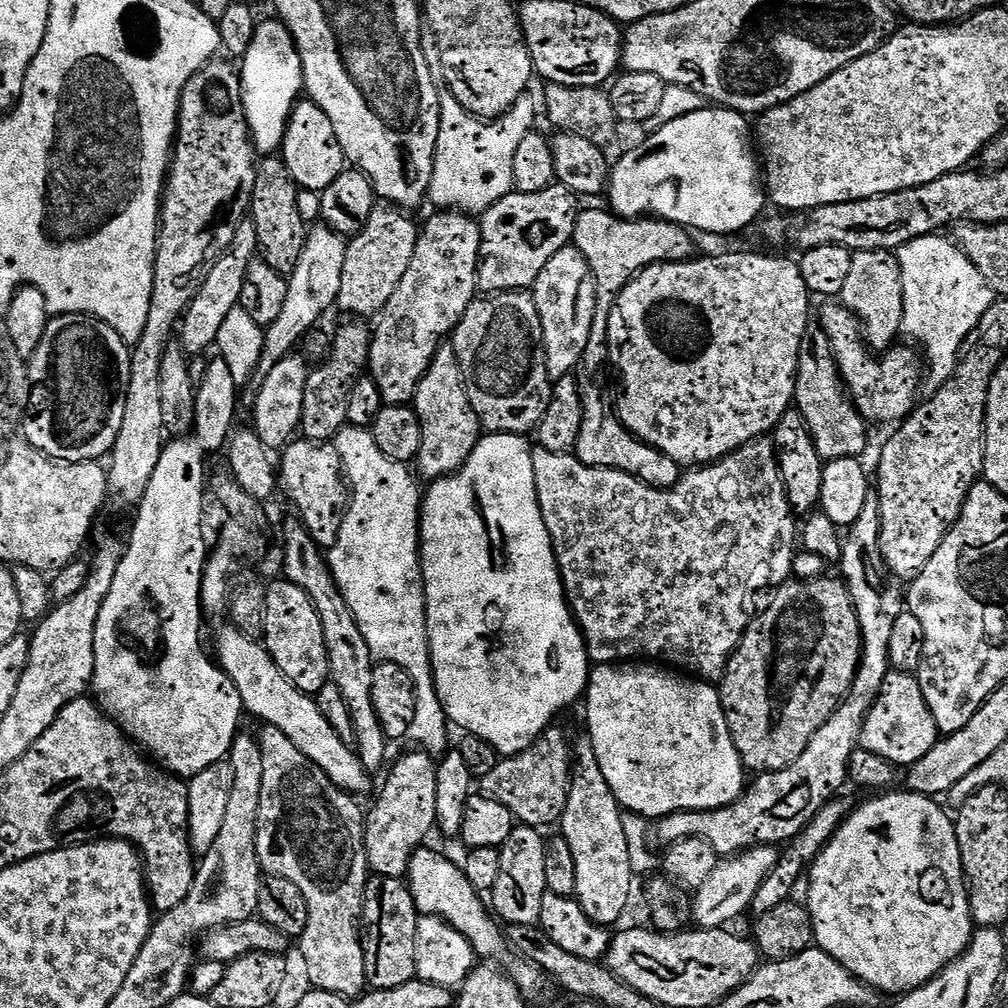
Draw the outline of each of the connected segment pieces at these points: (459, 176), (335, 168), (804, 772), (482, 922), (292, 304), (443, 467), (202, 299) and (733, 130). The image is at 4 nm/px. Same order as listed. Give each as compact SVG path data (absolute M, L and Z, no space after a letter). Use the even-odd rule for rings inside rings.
M534 75L510 111L495 120L476 117L462 106L451 89L441 89L438 146L435 152L435 168L432 171L431 185L427 194L429 203L432 202L435 209L454 209L465 215L480 216L487 212L491 205L514 190L516 151L527 134L535 129L536 116L539 117L545 110L547 85L543 77Z
M308 98L301 99L291 112L283 140L283 152L282 163L287 168L288 175L305 193L308 191L320 194L346 169L346 157L334 134L334 126L330 118Z
M872 494L868 497L868 504L862 510L862 514L854 521L853 524L850 526L850 532L852 532L852 537L849 540L845 539L843 541L843 552L841 554L840 561L838 563L838 568L844 573L842 573L842 579L845 584L848 586L848 592L852 595L852 601L856 606L856 613L858 614L858 622L860 623L860 665L858 666L858 670L856 671L856 677L854 678L854 682L852 683L852 688L849 690L848 695L845 696L844 701L840 703L840 710L837 710L829 720L822 726L822 730L818 730L818 734L814 734L814 738L810 738L810 746L806 746L806 750L802 754L802 758L798 758L798 762L794 762L790 766L786 766L780 772L763 772L759 773L754 779L755 782L752 781L745 787L743 795L741 795L738 799L735 800L733 803L728 803L724 807L718 808L711 808L706 811L690 811L689 813L692 816L696 816L696 820L700 820L700 816L704 816L704 820L708 820L708 816L720 816L720 828L724 828L724 832L720 832L720 836L724 836L724 844L720 844L720 840L716 840L716 836L710 836L705 841L711 846L711 849L715 851L719 857L727 858L733 855L739 855L742 851L747 851L757 847L758 845L762 846L762 844L786 844L788 841L792 840L796 837L800 831L802 831L806 825L809 824L810 821L814 818L814 814L818 814L818 810L822 810L822 806L827 804L829 800L833 799L837 795L836 792L839 790L843 784L846 784L846 781L849 779L848 777L848 763L851 760L851 755L856 752L858 749L858 745L860 743L860 731L864 729L864 718L865 715L872 709L872 703L878 698L878 694L882 690L882 682L886 682L886 674L890 671L890 665L888 663L888 655L890 654L890 634L894 630L894 622L896 621L896 617L900 615L902 611L902 600L895 596L894 593L888 592L888 584L886 581L880 577L880 572L876 567L881 567L882 564L882 557L880 554L880 498L879 495ZM855 707L859 710L859 712L844 712L848 708ZM748 824L752 824L752 840L740 840L740 836L744 836L744 832L748 832Z
M424 846L416 849L409 857L406 876L409 890L419 913L439 916L441 920L448 921L453 928L467 936L473 945L484 944L486 955L502 960L507 958L510 940L500 933L501 925L490 915L489 905L485 901L485 905L480 901L481 893L467 880L467 874L459 863L456 865L454 861L447 860L446 857L431 852L428 846ZM488 912L490 917L488 917Z
M321 227L309 231L303 254L287 279L284 302L279 316L265 331L264 344L258 352L265 367L269 368L291 355L295 349L294 344L297 345L319 321L317 319L330 306L332 308L337 303L347 241L331 227Z
M448 346L441 347L428 367L428 373L421 378L420 385L416 388L414 407L422 426L419 475L424 475L428 482L435 482L463 466L482 436L480 417L468 401L465 381L464 384L460 381L460 364Z
M245 220L236 232L232 250L211 268L201 288L199 285L180 326L180 341L187 355L194 356L219 339L222 322L240 304L241 292L244 289L247 272L252 262L250 254L252 248L254 252L256 240L255 225Z
M704 106L697 112L688 112L685 116L676 116L669 124L664 124L649 140L641 142L637 148L632 148L620 161L613 163L610 168L610 193L612 192L611 211L617 216L625 218L644 218L652 217L661 220L669 220L671 224L678 224L685 229L693 230L697 228L700 232L713 232L716 236L724 236L727 232L740 232L743 228L748 228L756 219L761 219L760 211L766 205L766 188L762 183L762 168L758 163L757 153L754 151L754 132L748 128L749 117L742 112L733 112L730 108L721 108L719 106Z

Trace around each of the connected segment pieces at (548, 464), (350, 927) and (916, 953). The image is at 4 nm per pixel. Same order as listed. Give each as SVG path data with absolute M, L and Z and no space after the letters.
M761 438L743 444L723 460L685 471L680 477L679 484L671 490L653 488L651 484L644 484L637 476L613 468L586 466L576 459L575 455L551 452L539 446L532 449L532 461L534 486L538 494L542 518L546 522L546 530L550 530L552 549L556 552L556 564L560 568L560 578L564 581L564 590L574 613L574 619L584 634L589 657L596 664L632 662L637 658L647 658L652 662L663 662L665 665L687 670L701 680L709 682L723 680L730 658L736 653L744 631L752 625L766 598L771 597L783 584L787 584L793 575L792 555L795 554L796 548L798 550L798 522L796 526L797 517L788 501L788 492L784 489L775 443L771 439Z
M346 880L334 882L332 890L302 890L303 897L307 900L308 918L305 930L299 936L300 954L306 968L309 980L315 989L324 992L332 992L339 996L355 998L361 995L367 987L367 957L366 950L360 934L360 925L363 917L365 884L348 884Z
M888 790L877 800L868 800L860 809L853 811L844 821L841 828L832 836L831 842L820 851L820 857L810 866L812 881L808 884L808 900L806 907L812 919L812 935L815 947L820 948L826 954L830 954L848 972L858 979L863 980L877 993L896 992L903 994L911 992L914 988L920 988L927 980L932 980L942 969L948 967L968 948L972 941L974 921L972 908L968 904L968 886L964 878L964 867L960 857L960 847L956 837L956 825L953 817L948 816L939 808L937 801L931 796L920 796L917 792L907 790Z

